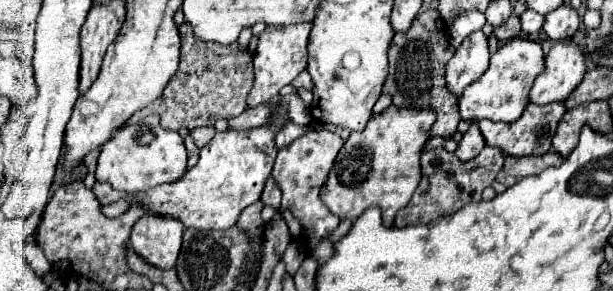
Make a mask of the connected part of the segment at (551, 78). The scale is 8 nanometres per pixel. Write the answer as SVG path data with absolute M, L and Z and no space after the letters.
M556 42L544 62L544 72L536 78L528 100L550 104L566 100L586 74L586 58L576 44Z

